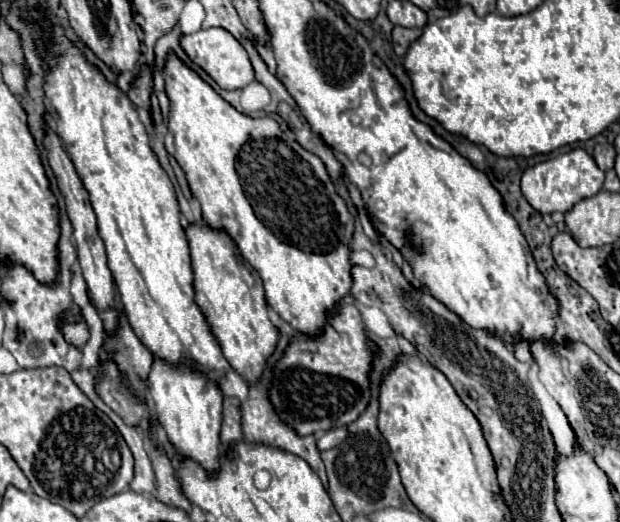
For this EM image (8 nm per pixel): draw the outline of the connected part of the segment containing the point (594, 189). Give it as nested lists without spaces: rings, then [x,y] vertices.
[[[582,148],[570,150],[536,166],[530,166],[522,174],[522,194],[530,202],[530,206],[540,214],[552,214],[552,212],[566,214],[574,208],[576,202],[598,194],[602,190],[602,184],[604,184],[604,172],[594,164],[594,158]]]

